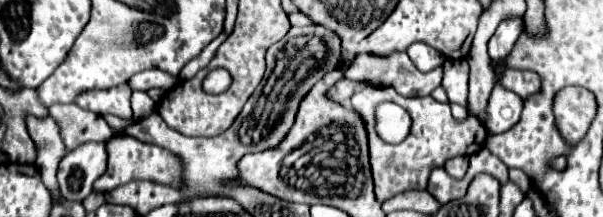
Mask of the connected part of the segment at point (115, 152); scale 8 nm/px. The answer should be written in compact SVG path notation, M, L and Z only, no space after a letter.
M119 135L112 137L107 142L107 154L109 154L109 166L105 170L105 174L101 178L95 180L93 188L99 190L99 192L107 192L107 190L113 190L125 182L131 182L131 180L139 180L139 178L145 178L145 180L155 180L155 182L165 182L169 186L174 188L181 188L181 161L173 158L173 154L169 152L163 152L159 150L157 146L151 146L151 144L143 143L135 140L128 135Z

